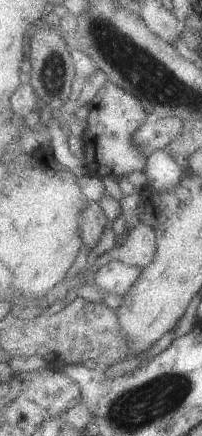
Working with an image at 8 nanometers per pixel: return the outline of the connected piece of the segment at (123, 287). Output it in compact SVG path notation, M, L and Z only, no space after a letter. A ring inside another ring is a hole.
M114 260L98 270L95 276L95 287L101 293L108 292L126 297L143 271L140 266L131 266L123 261Z

